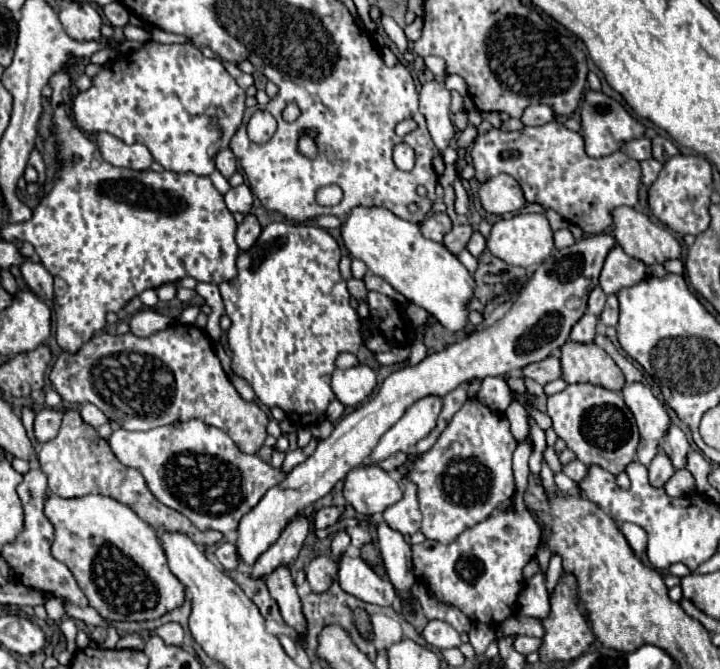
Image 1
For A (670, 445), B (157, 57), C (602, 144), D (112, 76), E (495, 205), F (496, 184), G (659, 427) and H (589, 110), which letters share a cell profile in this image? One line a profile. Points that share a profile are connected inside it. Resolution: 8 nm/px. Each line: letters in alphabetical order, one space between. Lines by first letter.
A
B D
C H
E F
G

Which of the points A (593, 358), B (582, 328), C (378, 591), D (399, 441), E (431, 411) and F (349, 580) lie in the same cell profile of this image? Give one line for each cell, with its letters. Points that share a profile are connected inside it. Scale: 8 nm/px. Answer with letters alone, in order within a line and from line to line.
A
B
C F
D E

